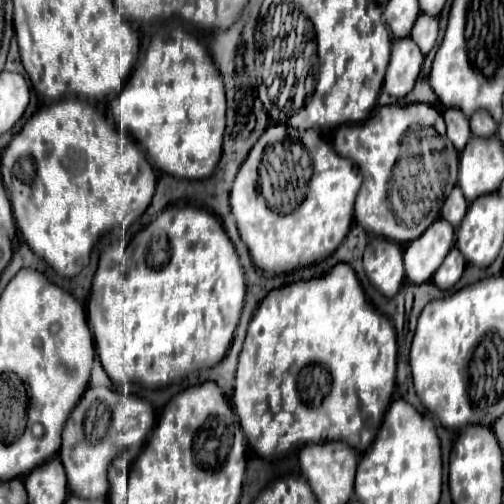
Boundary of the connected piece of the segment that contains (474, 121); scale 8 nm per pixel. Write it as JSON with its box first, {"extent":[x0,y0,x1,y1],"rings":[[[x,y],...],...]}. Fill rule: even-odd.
{"extent":[470,111,498,139],"rings":[[[478,111],[476,115],[470,117],[470,129],[472,129],[472,133],[476,137],[486,139],[486,137],[494,137],[496,135],[498,125],[496,125],[496,121],[486,111]]]}

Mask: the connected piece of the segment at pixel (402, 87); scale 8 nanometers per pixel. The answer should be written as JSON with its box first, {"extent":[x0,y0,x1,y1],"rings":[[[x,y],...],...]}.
{"extent":[384,39,424,97],"rings":[[[398,39],[392,43],[392,59],[388,65],[388,75],[384,81],[384,91],[392,97],[406,97],[420,75],[424,63],[422,51],[412,43],[412,39]]]}

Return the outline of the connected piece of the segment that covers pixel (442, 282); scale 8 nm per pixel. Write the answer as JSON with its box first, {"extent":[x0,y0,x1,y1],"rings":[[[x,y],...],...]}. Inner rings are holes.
{"extent":[432,247,466,289],"rings":[[[456,247],[446,255],[444,263],[440,265],[440,269],[436,271],[436,275],[432,277],[432,283],[436,283],[436,287],[440,289],[452,289],[460,277],[462,277],[462,271],[464,271],[466,263],[464,263],[464,257],[460,255],[460,251],[456,251]]]}

